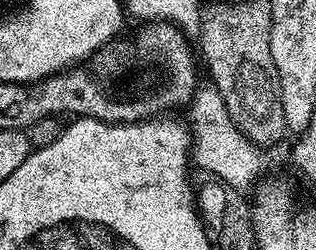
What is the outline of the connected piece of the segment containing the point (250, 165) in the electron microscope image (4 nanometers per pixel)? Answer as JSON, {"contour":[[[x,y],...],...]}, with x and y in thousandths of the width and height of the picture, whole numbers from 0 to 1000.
{"contour":[[[668,352],[658,372],[642,360],[614,368],[601,408],[608,444],[608,636],[617,664],[658,688],[674,712],[709,720],[715,736],[741,752],[778,764],[794,736],[820,728],[823,684],[835,660],[835,636],[813,576],[788,552],[734,484],[722,452],[709,396],[690,360]]]}

